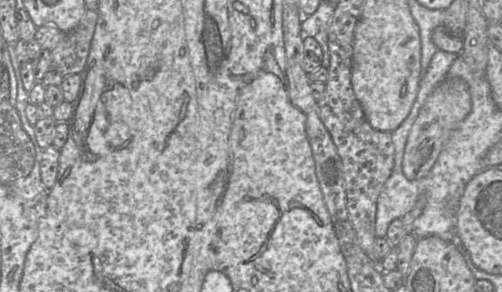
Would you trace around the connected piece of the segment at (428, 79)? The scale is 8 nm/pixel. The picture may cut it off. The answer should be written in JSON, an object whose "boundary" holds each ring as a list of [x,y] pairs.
{"boundary":[[[437,50],[427,71],[421,78],[416,99],[413,104],[420,103],[420,108],[432,91],[447,77],[447,73],[459,54]]]}

